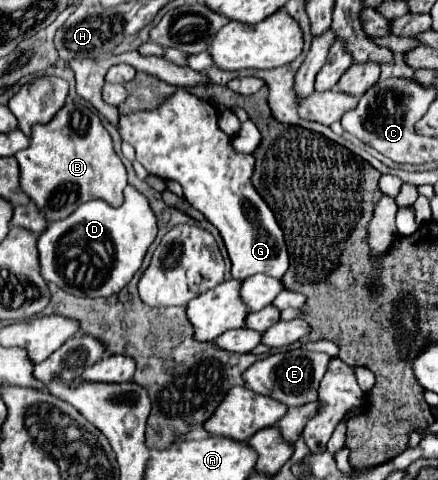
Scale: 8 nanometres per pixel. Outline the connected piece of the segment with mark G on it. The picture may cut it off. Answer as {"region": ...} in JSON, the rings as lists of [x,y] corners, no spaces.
{"region":[[[178,89],[154,111],[120,115],[118,133],[124,143],[136,149],[136,159],[150,175],[178,181],[188,203],[220,231],[232,261],[230,273],[234,279],[242,281],[254,273],[284,277],[290,259],[282,229],[250,183],[254,157],[238,153],[232,147],[232,137],[224,135],[218,127],[214,105]]]}

